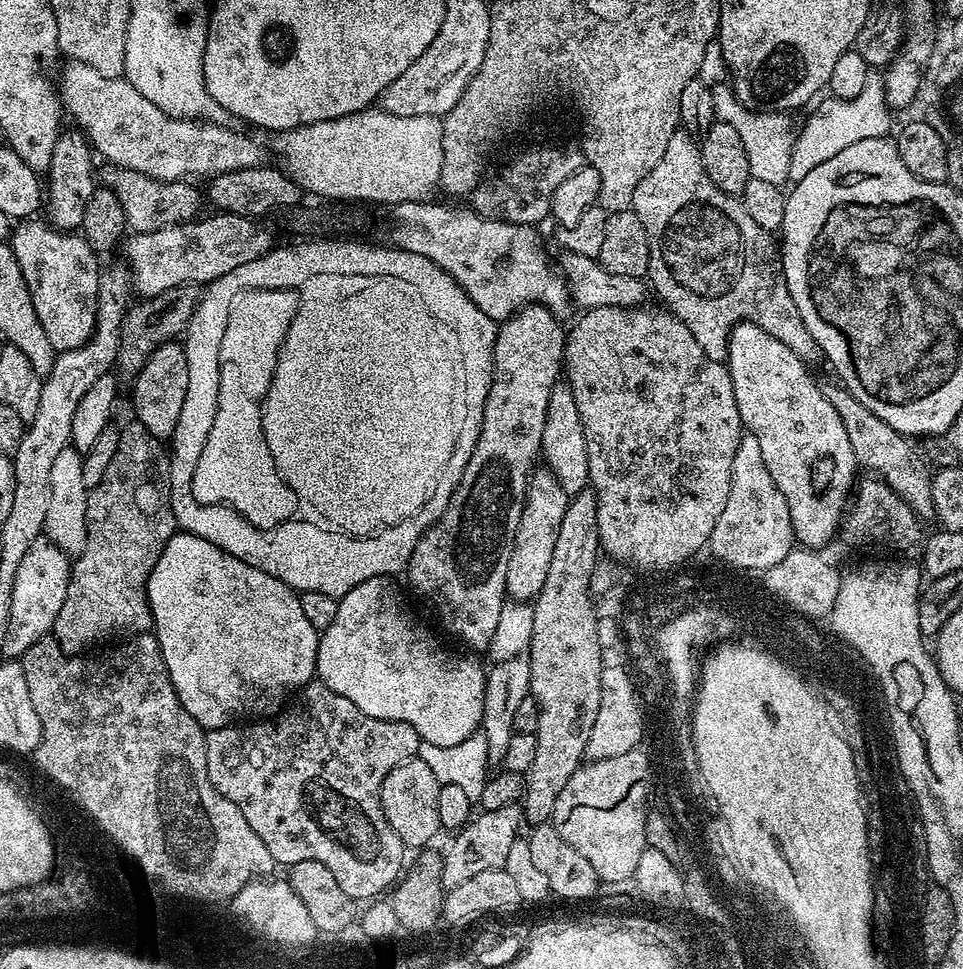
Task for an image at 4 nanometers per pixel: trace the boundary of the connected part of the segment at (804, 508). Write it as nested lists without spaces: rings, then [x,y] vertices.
[[[741,322],[734,325],[728,335],[726,367],[734,386],[741,425],[751,436],[758,438],[762,462],[766,462],[770,478],[774,478],[778,490],[782,490],[782,498],[786,498],[786,504],[790,506],[795,539],[803,547],[824,550],[832,539],[837,539],[858,480],[856,455],[850,446],[850,438],[846,438],[846,426],[842,426],[838,410],[830,406],[824,388],[812,381],[812,376],[808,373],[809,365],[798,354],[794,354],[794,350],[790,350],[778,338],[766,334],[766,330],[762,330],[757,324]]]

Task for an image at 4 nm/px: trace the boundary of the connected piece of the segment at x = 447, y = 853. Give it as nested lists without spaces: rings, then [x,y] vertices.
[[[520,804],[502,806],[502,810],[493,812],[481,811],[473,815],[472,819],[455,833],[452,845],[443,849],[444,865],[442,866],[442,880],[445,889],[462,886],[474,874],[482,874],[482,870],[494,870],[506,866],[506,857],[510,854],[510,846],[521,835],[522,808]]]

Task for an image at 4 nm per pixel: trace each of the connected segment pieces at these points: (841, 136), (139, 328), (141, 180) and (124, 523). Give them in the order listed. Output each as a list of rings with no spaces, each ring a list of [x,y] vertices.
[[[869,75],[866,86],[862,86],[862,92],[852,100],[827,99],[821,99],[821,104],[809,114],[808,121],[799,125],[790,158],[789,181],[806,178],[814,166],[826,162],[826,158],[834,158],[838,150],[846,150],[846,146],[854,146],[854,142],[889,135],[892,116],[888,113],[890,105],[884,97],[884,82],[879,75]]]
[[[183,284],[174,286],[170,290],[162,290],[162,294],[157,296],[137,299],[124,315],[120,327],[120,349],[116,355],[115,367],[121,368],[128,378],[135,377],[155,348],[175,341],[187,328],[196,304],[200,301],[200,293],[201,289],[197,285]]]
[[[104,162],[101,165],[98,168],[99,183],[117,195],[125,227],[131,233],[152,233],[172,224],[189,223],[201,213],[199,210],[204,204],[204,196],[191,181],[161,181],[142,175],[140,171],[120,168],[117,164]]]
[[[138,422],[124,424],[118,438],[118,454],[106,466],[102,482],[90,489],[86,518],[88,537],[84,552],[71,565],[71,580],[66,590],[66,600],[59,611],[54,635],[58,646],[66,655],[75,657],[96,642],[108,638],[131,638],[147,633],[152,628],[152,611],[148,601],[148,579],[162,554],[166,542],[178,529],[170,502],[170,470],[165,445],[146,426]]]

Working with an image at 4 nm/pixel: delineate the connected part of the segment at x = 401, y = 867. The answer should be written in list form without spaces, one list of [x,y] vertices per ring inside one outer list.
[[[313,682],[305,684],[295,699],[283,710],[277,711],[274,718],[260,718],[255,722],[241,723],[239,726],[211,729],[206,735],[206,770],[218,794],[230,798],[230,802],[234,802],[238,810],[242,810],[242,818],[246,818],[246,822],[250,822],[250,830],[254,830],[254,834],[262,838],[266,850],[270,850],[272,859],[277,865],[291,866],[307,860],[322,862],[322,866],[326,866],[330,874],[334,874],[338,886],[342,886],[346,894],[350,894],[357,902],[368,902],[391,889],[401,879],[406,868],[406,859],[404,860],[406,849],[398,834],[394,834],[390,822],[386,822],[386,814],[382,810],[380,801],[380,791],[386,774],[390,774],[394,766],[413,759],[417,755],[420,744],[421,738],[414,730],[414,726],[397,720],[370,718],[370,714],[362,714],[362,710],[358,710],[358,706],[350,702],[350,698],[342,698],[342,694],[334,694],[334,690],[330,690],[325,684]]]

